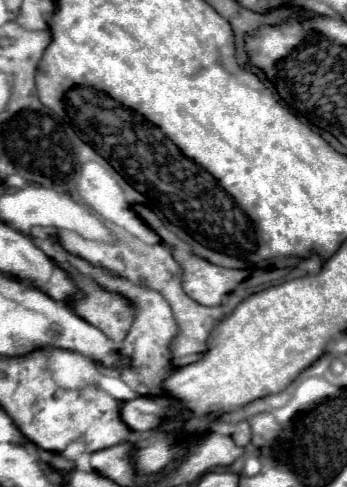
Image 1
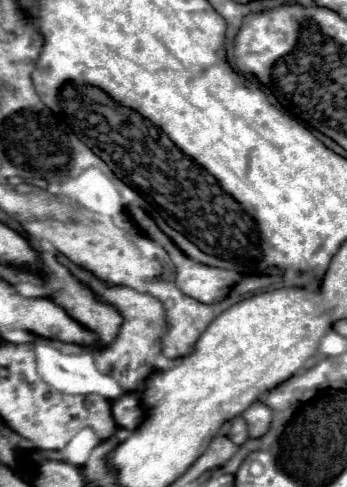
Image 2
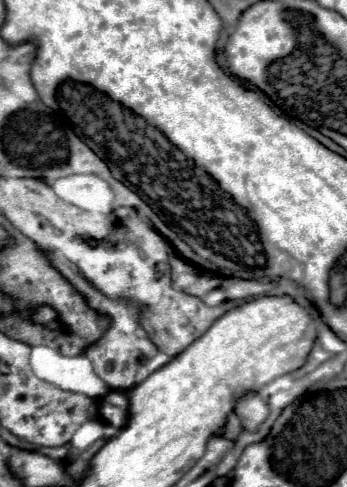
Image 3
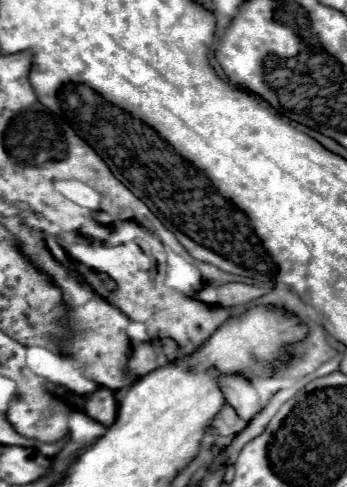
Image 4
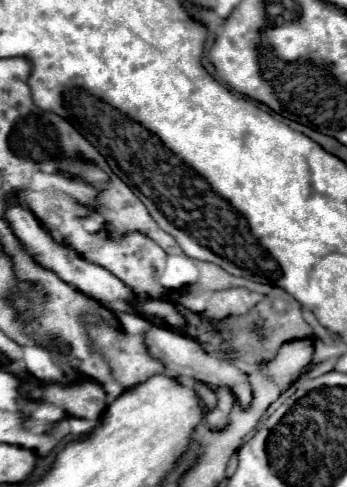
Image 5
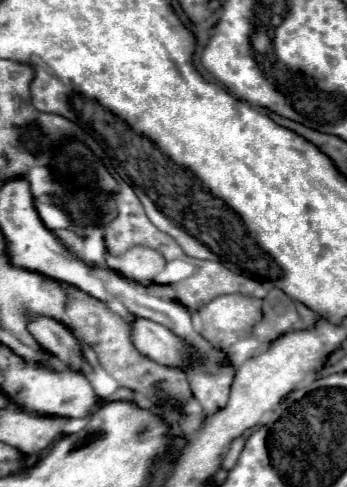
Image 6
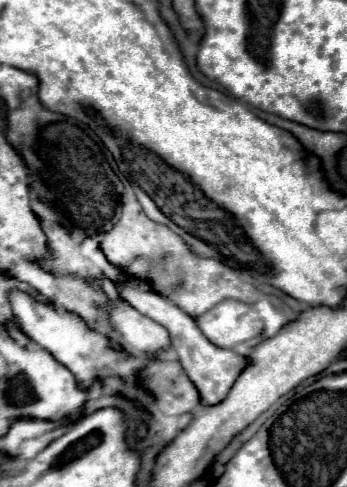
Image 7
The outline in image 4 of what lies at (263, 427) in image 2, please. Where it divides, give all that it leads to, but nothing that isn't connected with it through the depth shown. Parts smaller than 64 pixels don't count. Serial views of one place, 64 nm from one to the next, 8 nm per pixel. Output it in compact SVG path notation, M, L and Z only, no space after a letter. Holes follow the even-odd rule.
M222 374L216 384L244 422L250 422L264 408L254 384L242 374Z

